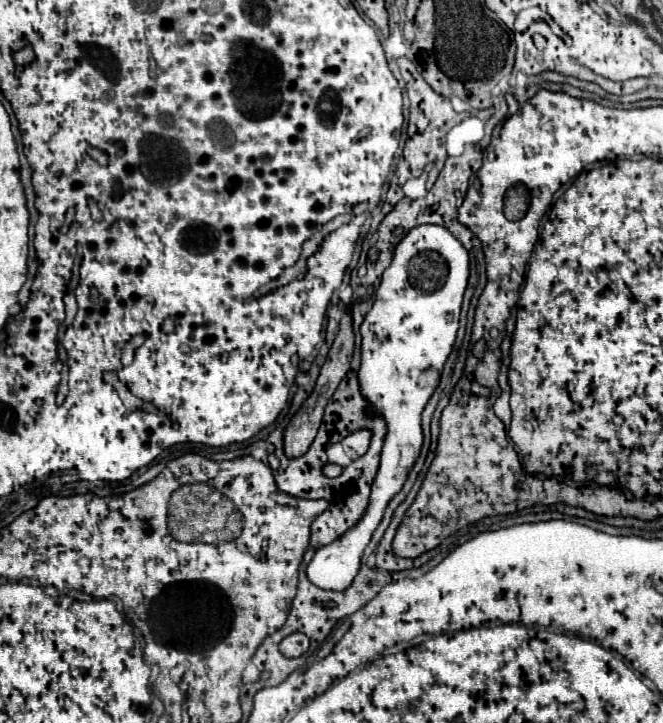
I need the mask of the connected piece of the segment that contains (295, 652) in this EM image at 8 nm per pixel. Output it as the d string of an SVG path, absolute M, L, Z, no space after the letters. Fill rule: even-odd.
M295 632L295 634L289 634L287 638L281 640L279 644L279 652L285 656L285 658L297 658L297 656L303 656L307 652L307 636L301 634L301 632Z

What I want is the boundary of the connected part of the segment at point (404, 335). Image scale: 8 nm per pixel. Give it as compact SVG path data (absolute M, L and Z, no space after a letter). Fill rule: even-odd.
M425 224L413 228L395 248L391 266L383 272L373 308L361 324L361 368L359 388L369 400L367 412L387 422L387 434L381 450L381 466L373 482L371 502L357 528L345 532L337 544L315 552L307 566L307 578L323 590L343 592L349 588L361 568L361 556L379 526L389 500L403 488L423 446L421 412L433 396L443 366L451 354L457 330L463 292L469 278L469 254L463 244L441 226ZM421 264L417 286L411 280L409 266Z

